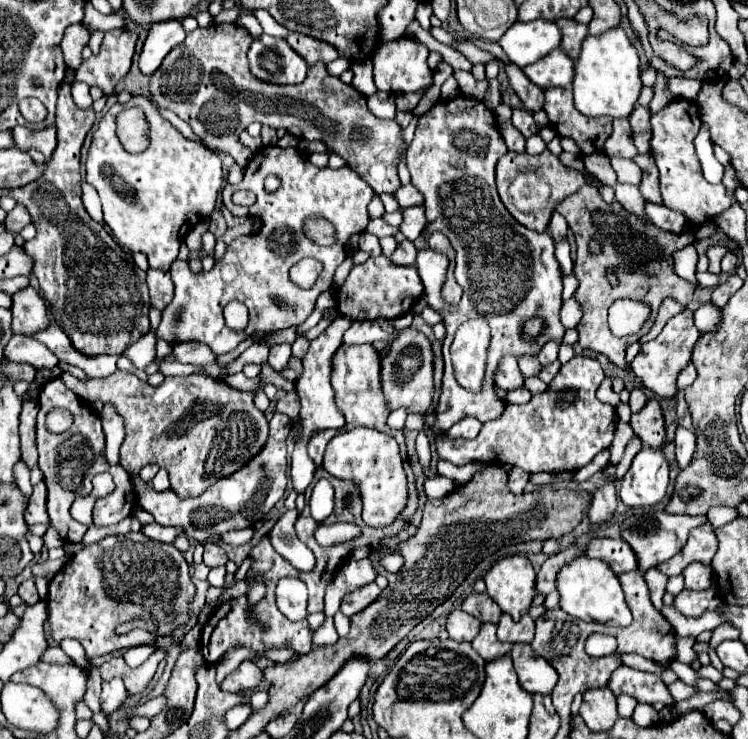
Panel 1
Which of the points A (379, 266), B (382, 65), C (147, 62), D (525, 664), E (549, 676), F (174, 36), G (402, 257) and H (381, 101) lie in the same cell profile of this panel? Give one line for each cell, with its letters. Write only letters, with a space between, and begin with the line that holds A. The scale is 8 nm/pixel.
A
B
C F
D E
G
H

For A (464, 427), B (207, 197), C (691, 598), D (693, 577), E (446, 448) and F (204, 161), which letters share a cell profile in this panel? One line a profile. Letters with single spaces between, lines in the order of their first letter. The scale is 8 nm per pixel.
A
B F
C
D
E

